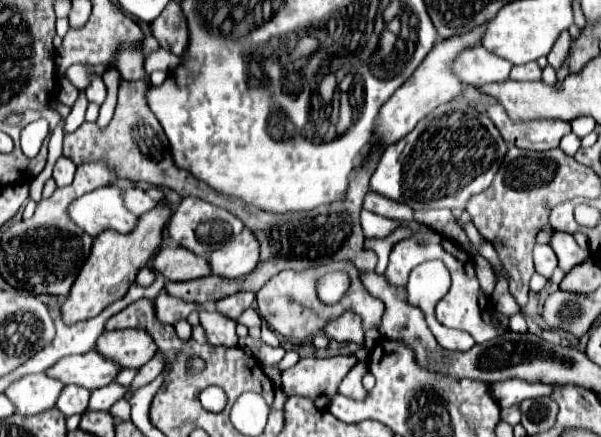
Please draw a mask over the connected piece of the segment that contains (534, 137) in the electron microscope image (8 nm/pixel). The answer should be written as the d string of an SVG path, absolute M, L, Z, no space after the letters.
M489 105L487 115L497 125L501 137L507 145L523 147L531 151L547 151L559 147L559 141L563 135L571 131L571 125L565 121L549 121L549 119L537 119L537 121L513 121L501 109L501 105Z

